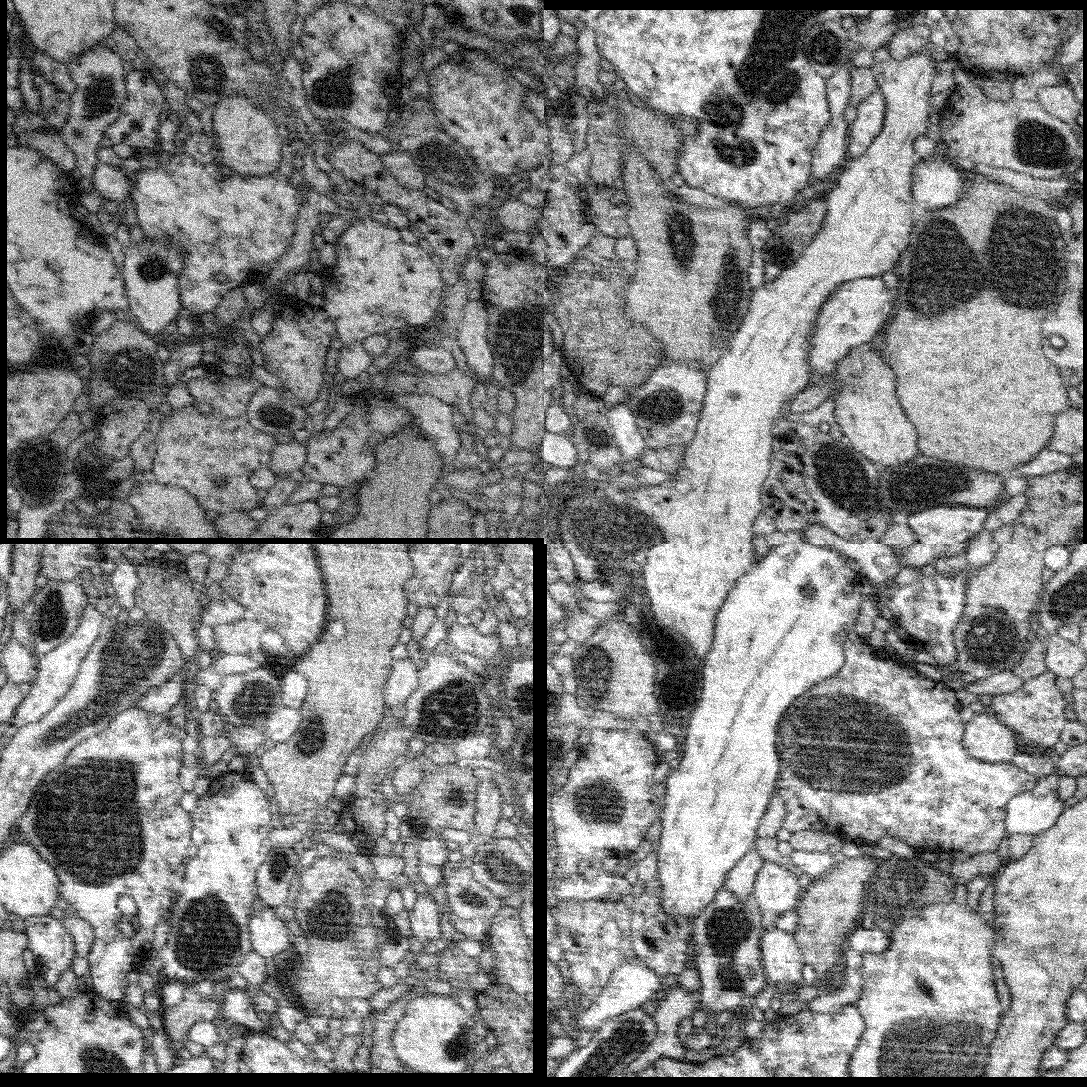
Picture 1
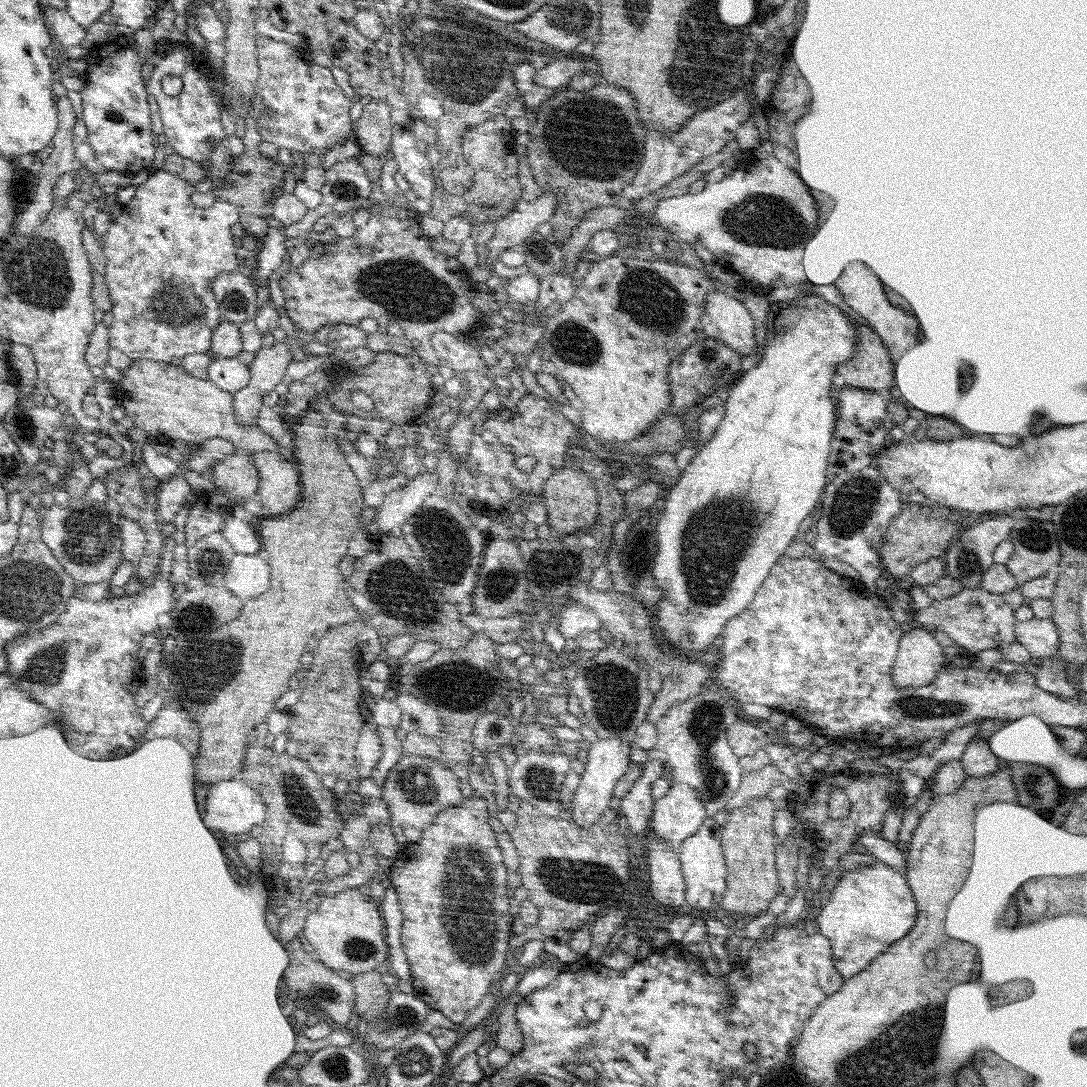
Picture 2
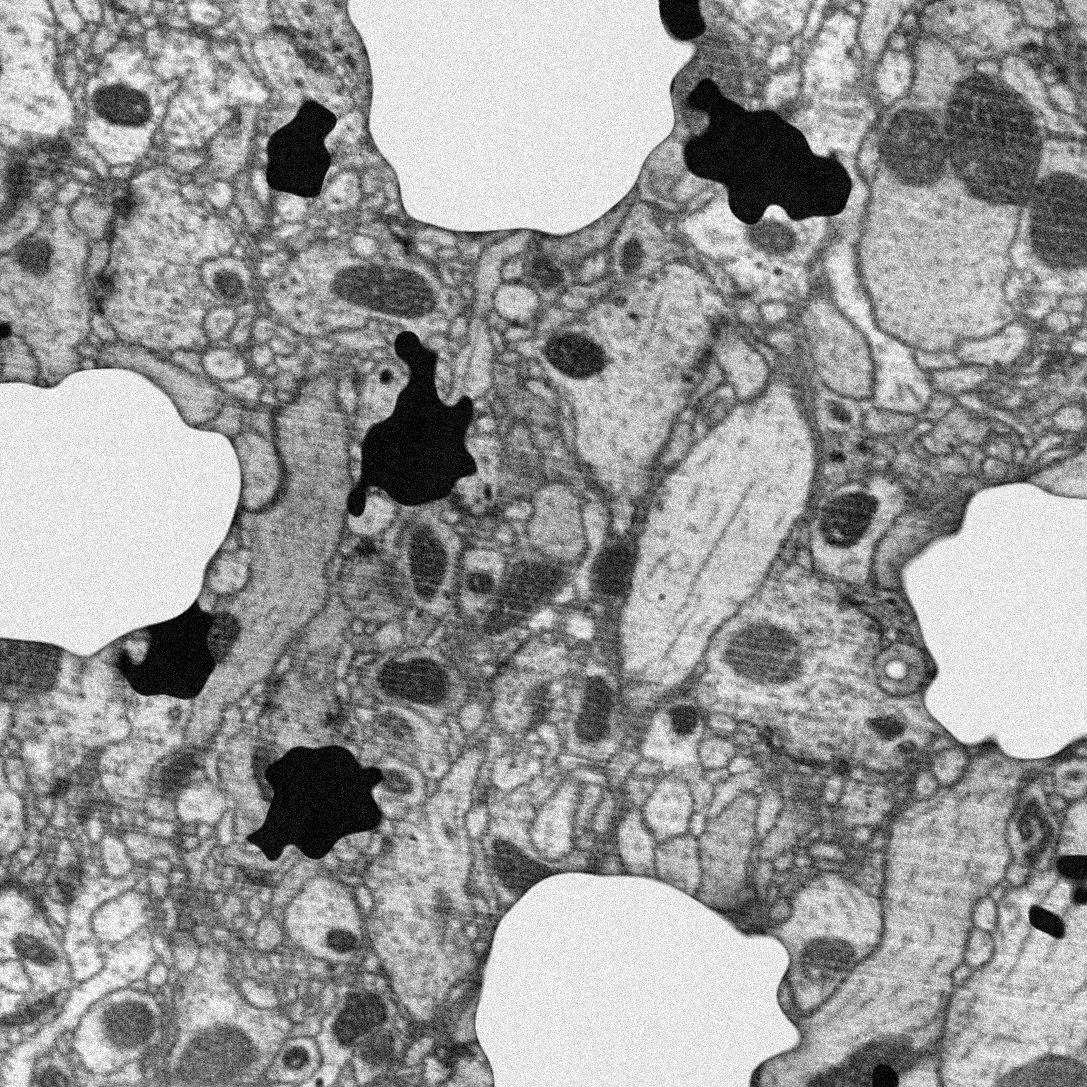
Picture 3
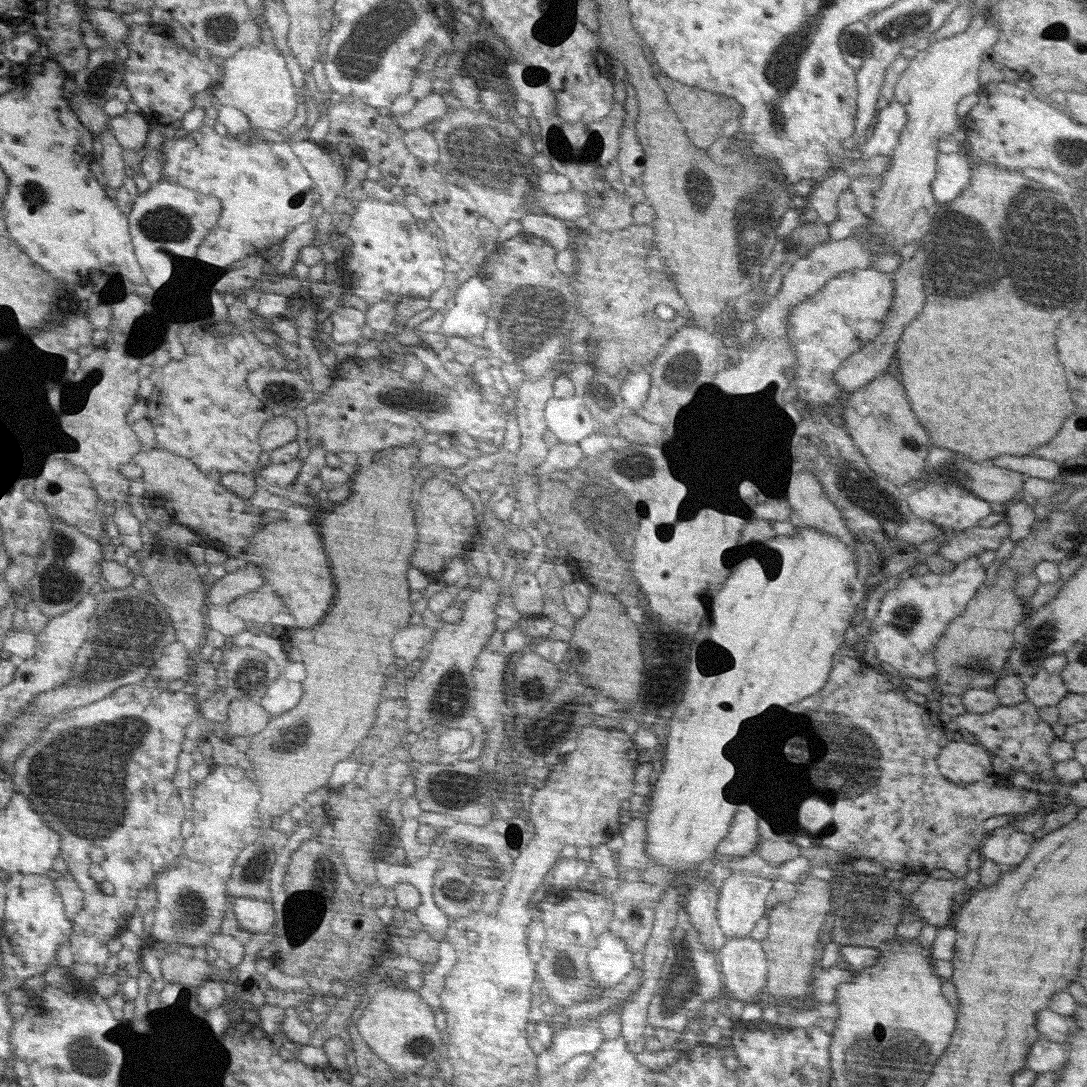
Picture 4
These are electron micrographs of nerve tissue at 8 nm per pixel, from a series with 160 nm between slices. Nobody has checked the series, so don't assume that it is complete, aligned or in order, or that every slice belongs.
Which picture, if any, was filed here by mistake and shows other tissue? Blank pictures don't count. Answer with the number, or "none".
none

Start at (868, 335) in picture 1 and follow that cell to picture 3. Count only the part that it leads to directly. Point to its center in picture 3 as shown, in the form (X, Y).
(765, 234)

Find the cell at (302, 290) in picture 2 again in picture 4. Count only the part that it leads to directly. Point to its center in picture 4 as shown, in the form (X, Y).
(369, 407)

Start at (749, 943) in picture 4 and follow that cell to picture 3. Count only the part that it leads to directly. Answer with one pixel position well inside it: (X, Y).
(678, 862)

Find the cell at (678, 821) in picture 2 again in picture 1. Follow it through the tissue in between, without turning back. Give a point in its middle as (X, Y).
(777, 891)

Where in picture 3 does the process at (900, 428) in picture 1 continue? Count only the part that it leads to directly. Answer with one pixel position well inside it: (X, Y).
(842, 356)

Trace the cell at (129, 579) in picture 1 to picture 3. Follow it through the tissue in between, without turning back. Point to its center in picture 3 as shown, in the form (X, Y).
(38, 293)

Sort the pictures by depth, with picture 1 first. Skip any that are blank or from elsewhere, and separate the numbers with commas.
1, 4, 3, 2

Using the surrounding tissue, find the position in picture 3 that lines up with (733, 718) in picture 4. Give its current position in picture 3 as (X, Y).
(675, 613)

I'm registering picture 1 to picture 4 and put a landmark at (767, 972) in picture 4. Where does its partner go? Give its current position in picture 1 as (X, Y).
(800, 965)

